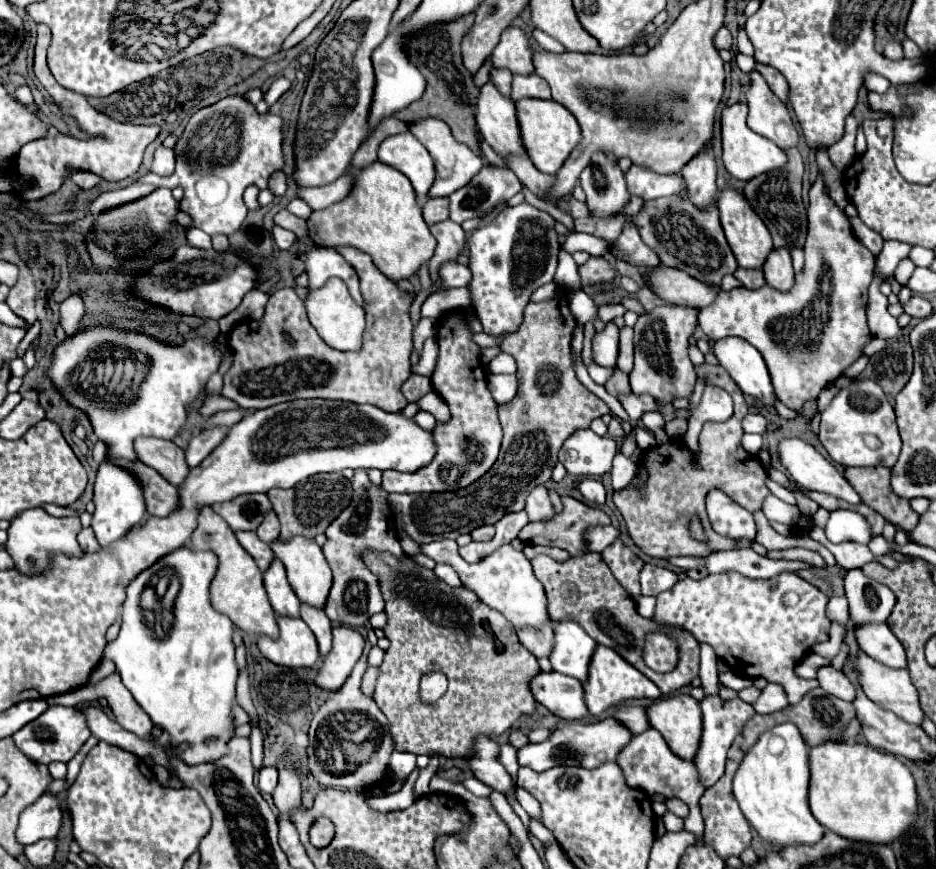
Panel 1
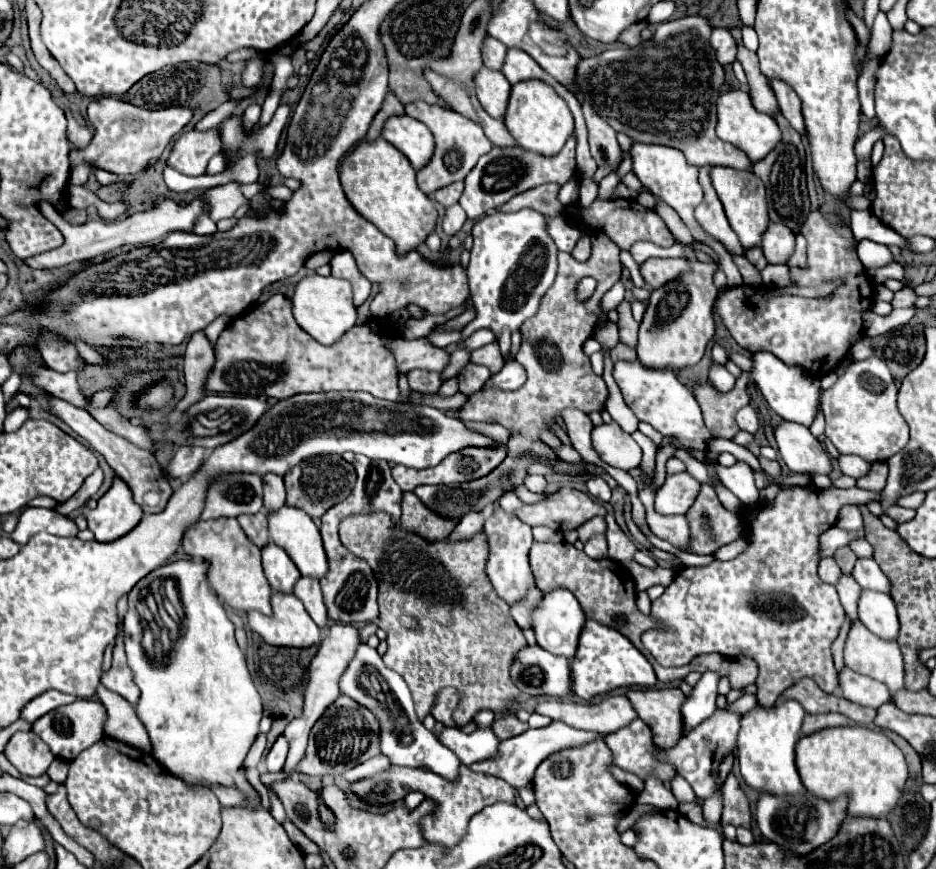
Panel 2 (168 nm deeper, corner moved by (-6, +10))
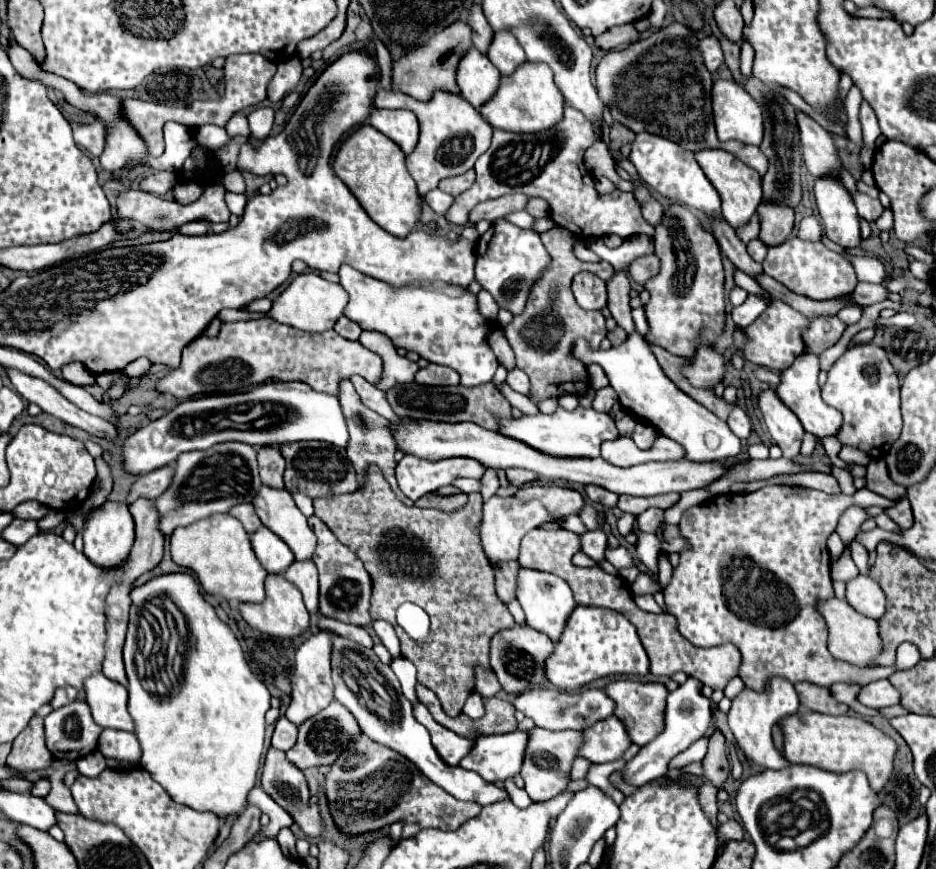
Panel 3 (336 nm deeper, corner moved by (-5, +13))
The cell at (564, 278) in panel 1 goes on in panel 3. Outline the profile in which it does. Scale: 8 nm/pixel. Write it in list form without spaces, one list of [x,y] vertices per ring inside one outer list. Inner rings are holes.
[[[513,211],[513,213],[505,215],[503,219],[507,219],[509,223],[513,223],[513,225],[517,225],[521,229],[529,229],[533,225],[533,221],[535,221],[527,211]]]

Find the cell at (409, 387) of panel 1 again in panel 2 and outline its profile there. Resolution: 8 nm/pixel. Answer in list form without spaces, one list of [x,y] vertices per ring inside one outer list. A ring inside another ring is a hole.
[[[410,370],[408,372],[408,384],[416,392],[428,392],[434,394],[438,392],[442,380],[438,372],[426,372],[426,370]]]

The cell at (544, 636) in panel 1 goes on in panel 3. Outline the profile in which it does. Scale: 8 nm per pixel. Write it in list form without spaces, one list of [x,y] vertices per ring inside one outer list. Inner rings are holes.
[[[505,561],[505,563],[495,563],[495,589],[497,595],[503,603],[509,603],[509,599],[515,597],[517,591],[517,561]]]

